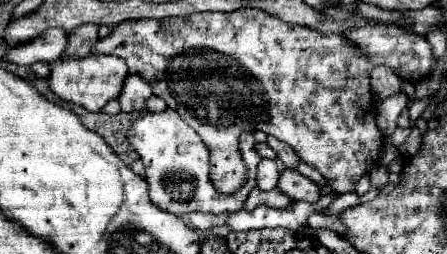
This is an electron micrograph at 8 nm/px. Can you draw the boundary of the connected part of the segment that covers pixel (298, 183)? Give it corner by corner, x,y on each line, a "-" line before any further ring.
284,169
278,177
278,185
276,185
282,193
286,193
290,199
298,199
298,201
308,201
314,203
320,199
320,191
316,187
316,183
312,183
308,177
300,175
294,169

